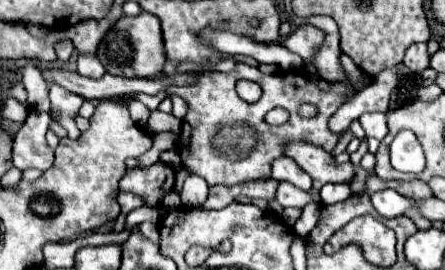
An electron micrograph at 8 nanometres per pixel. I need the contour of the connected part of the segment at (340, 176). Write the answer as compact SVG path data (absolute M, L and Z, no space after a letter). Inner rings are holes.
M288 143L284 147L284 155L292 157L312 177L312 185L316 189L326 183L348 183L354 177L354 165L350 165L350 161L338 165L334 157L318 145Z

